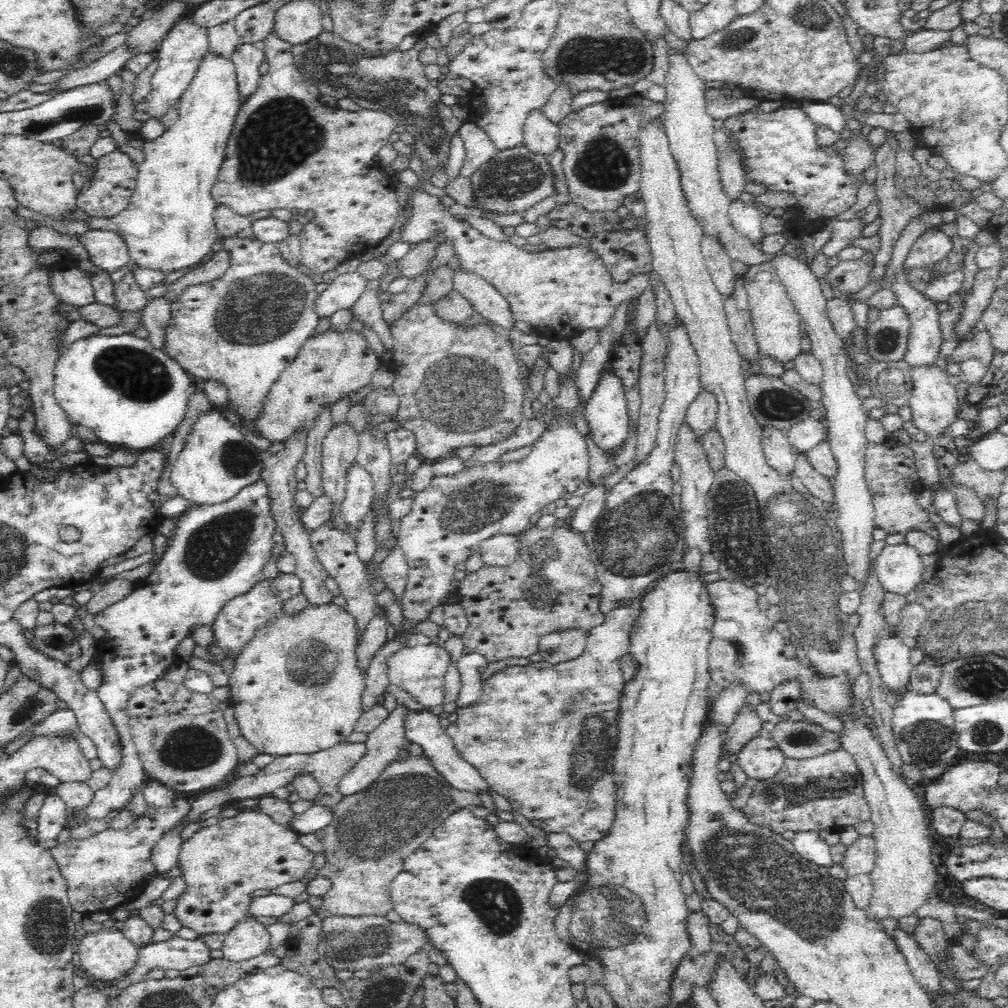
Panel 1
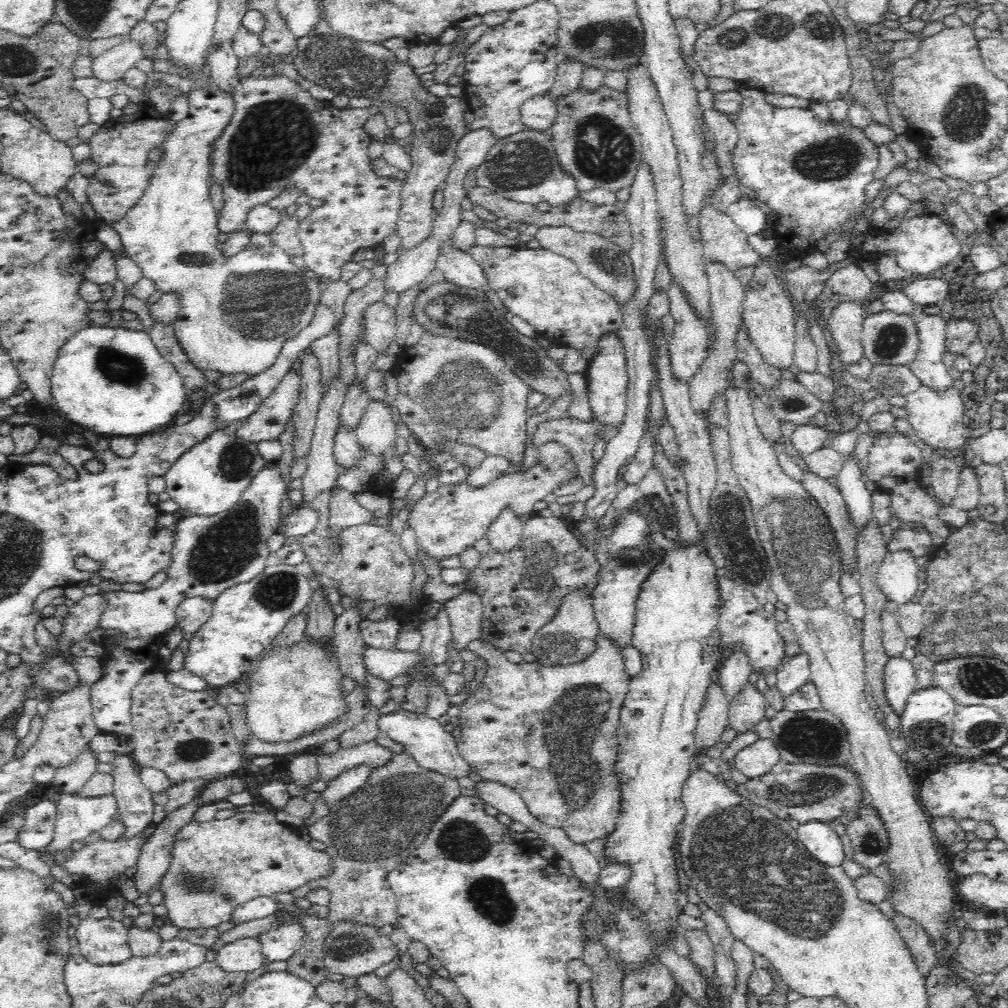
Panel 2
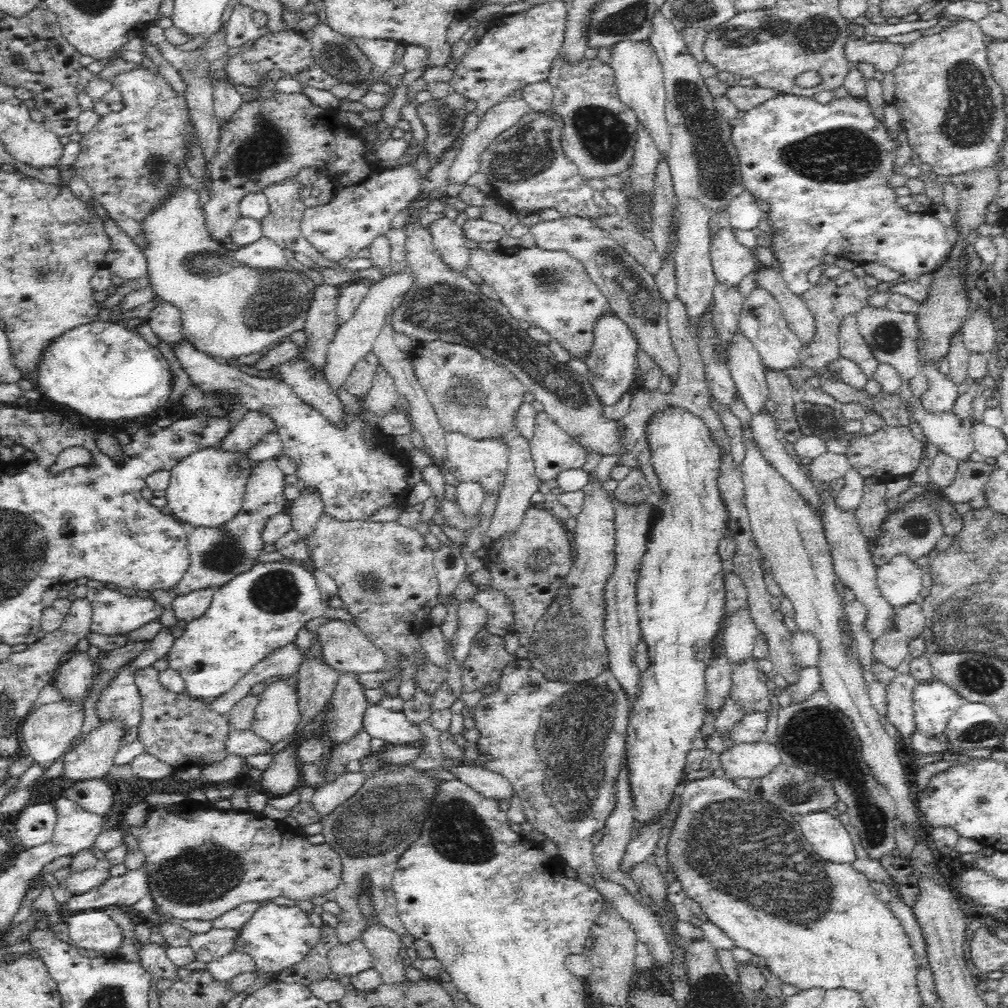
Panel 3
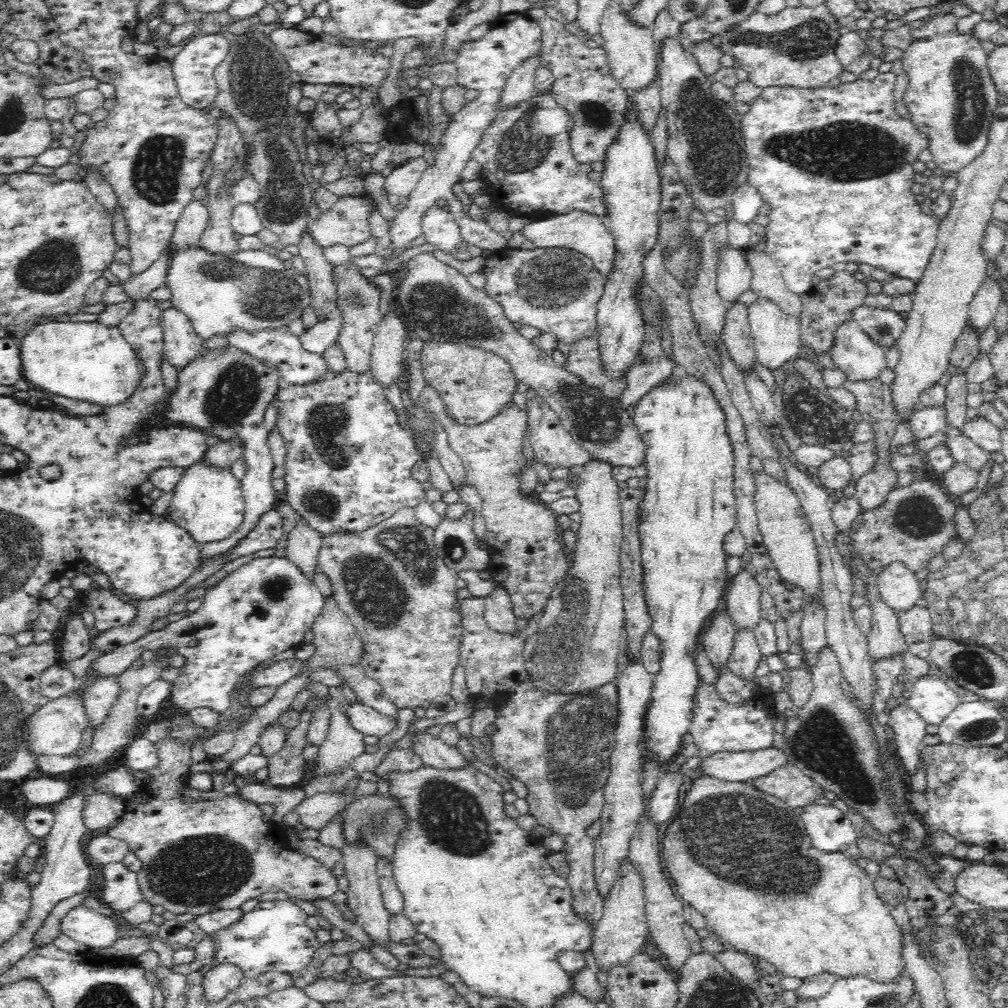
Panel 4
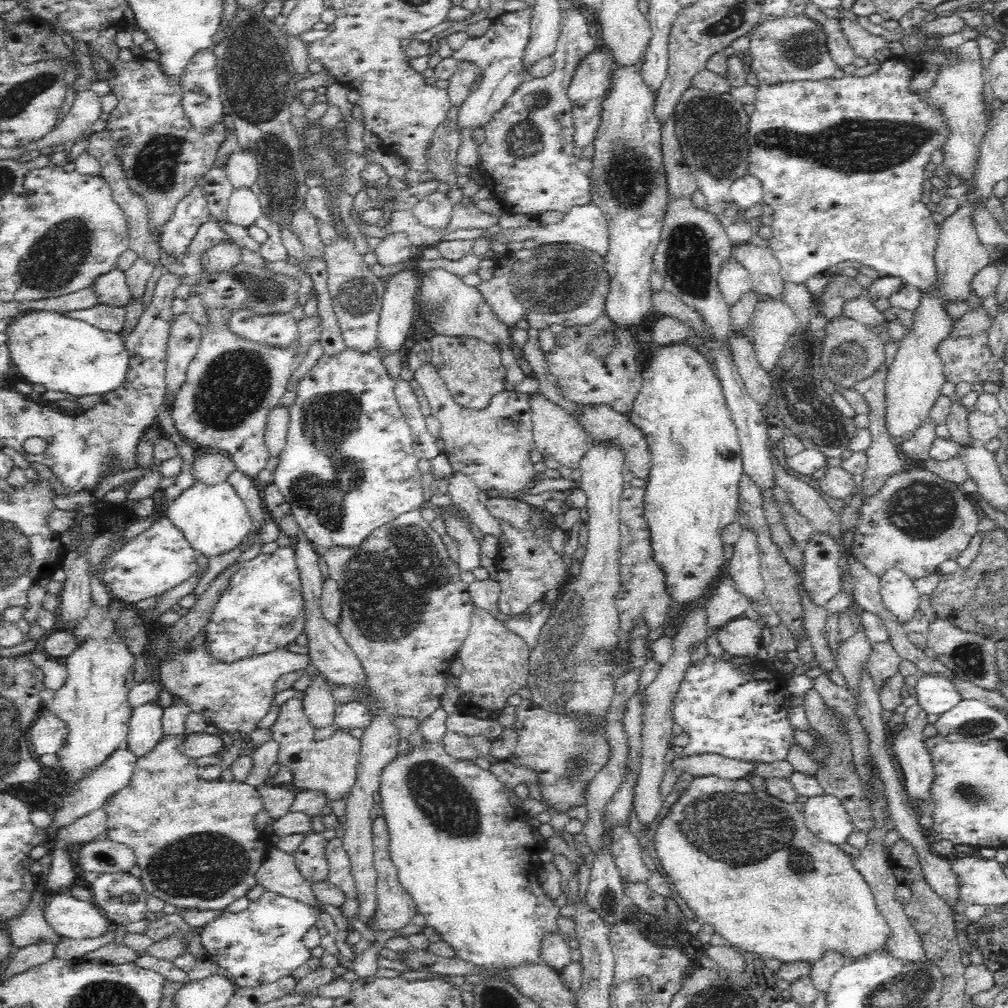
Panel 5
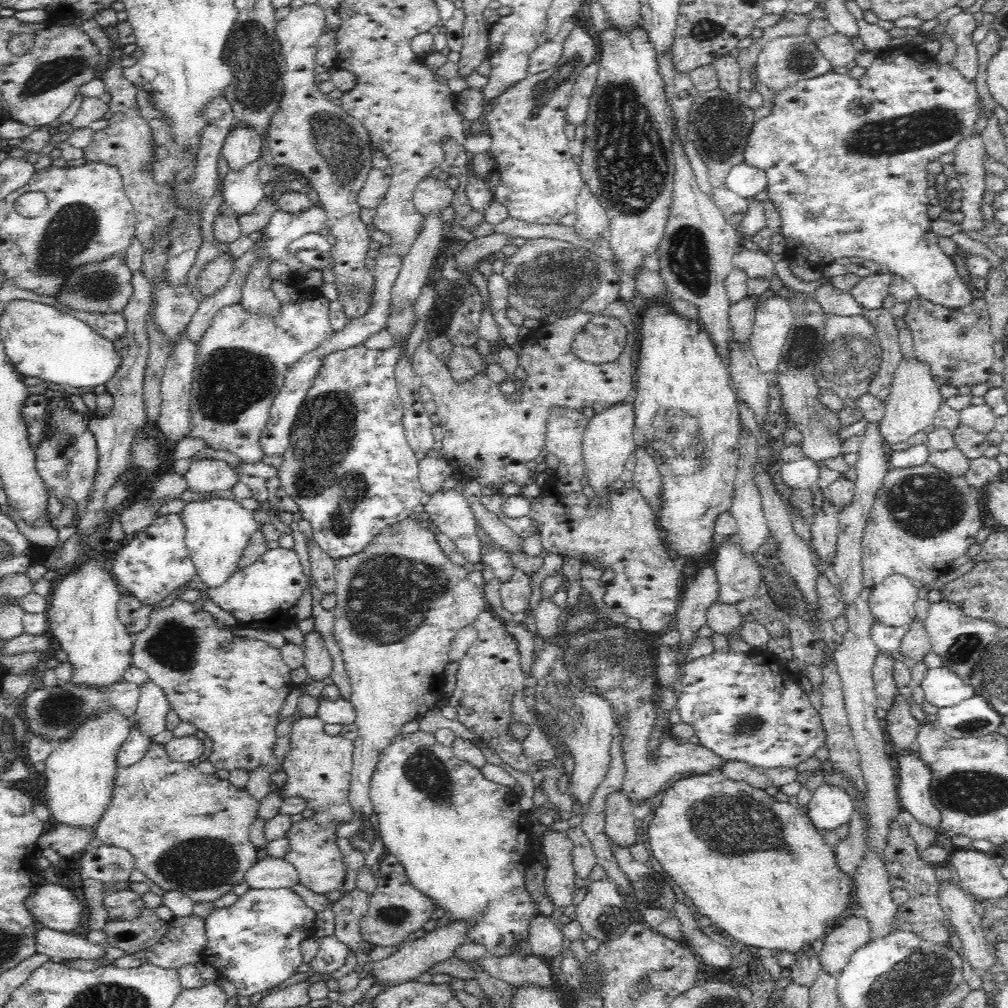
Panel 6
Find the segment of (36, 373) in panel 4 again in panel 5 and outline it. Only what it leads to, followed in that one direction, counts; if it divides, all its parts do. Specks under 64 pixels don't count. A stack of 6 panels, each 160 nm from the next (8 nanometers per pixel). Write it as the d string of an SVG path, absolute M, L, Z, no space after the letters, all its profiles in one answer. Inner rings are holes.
M28 311L6 326L15 372L26 382L72 396L104 396L126 382L131 355L120 333L105 331L58 311Z

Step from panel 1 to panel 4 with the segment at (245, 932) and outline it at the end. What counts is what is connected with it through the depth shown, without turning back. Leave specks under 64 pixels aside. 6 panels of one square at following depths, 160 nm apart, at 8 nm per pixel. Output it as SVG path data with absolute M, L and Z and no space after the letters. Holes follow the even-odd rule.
M227 961L214 964L203 974L204 995L211 1001L223 999L238 986L243 974L243 969L236 964Z

